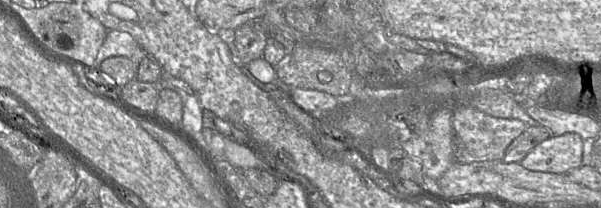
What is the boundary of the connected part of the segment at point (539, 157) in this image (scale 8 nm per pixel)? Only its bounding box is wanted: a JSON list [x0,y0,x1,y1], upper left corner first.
[520,133,583,174]

